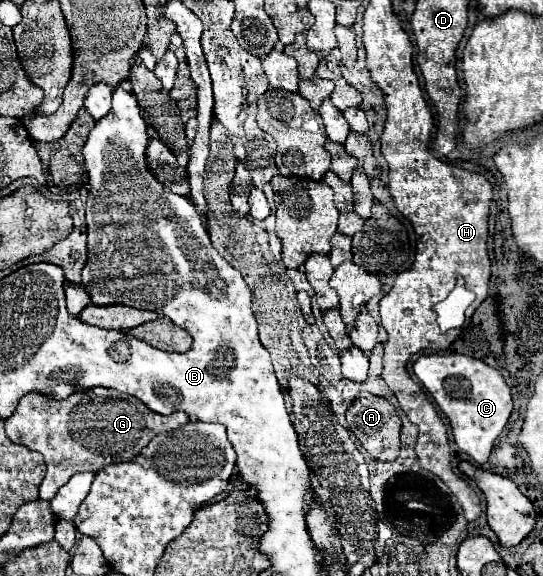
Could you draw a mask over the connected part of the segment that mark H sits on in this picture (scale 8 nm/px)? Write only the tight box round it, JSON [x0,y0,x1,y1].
[379,111,493,521]

